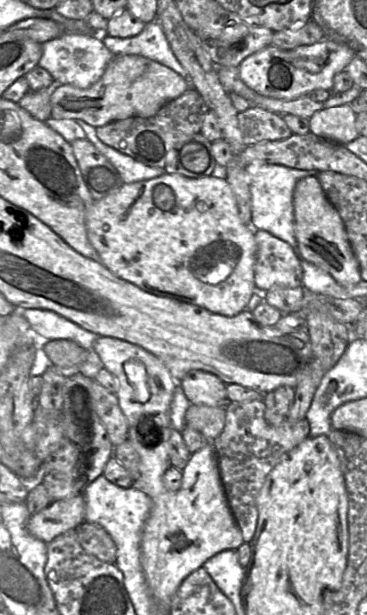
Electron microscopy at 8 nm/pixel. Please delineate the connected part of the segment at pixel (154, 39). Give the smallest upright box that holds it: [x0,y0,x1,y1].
[102,21,186,77]

